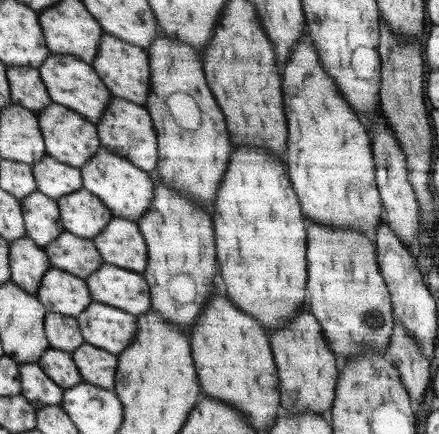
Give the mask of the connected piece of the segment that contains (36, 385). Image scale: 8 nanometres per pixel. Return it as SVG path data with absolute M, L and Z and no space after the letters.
M20 363L21 396L29 400L35 411L48 405L59 405L63 389L60 389L37 363Z

